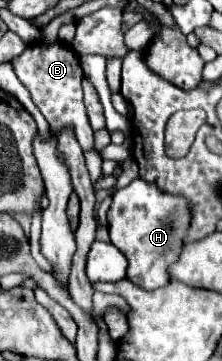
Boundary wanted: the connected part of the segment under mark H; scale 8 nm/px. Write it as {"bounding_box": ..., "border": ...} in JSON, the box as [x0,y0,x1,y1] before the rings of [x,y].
{"bounding_box":[109,178,193,290],"border":[[[137,178],[113,196],[109,220],[109,236],[129,260],[127,278],[145,290],[155,290],[169,284],[169,266],[177,262],[183,240],[191,224],[193,204],[177,194],[165,194],[157,186]]]}

